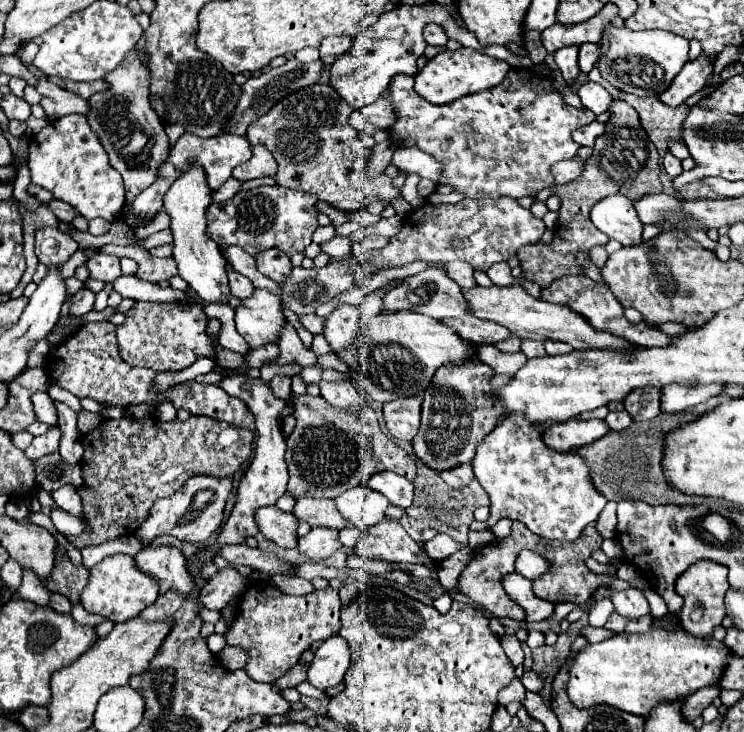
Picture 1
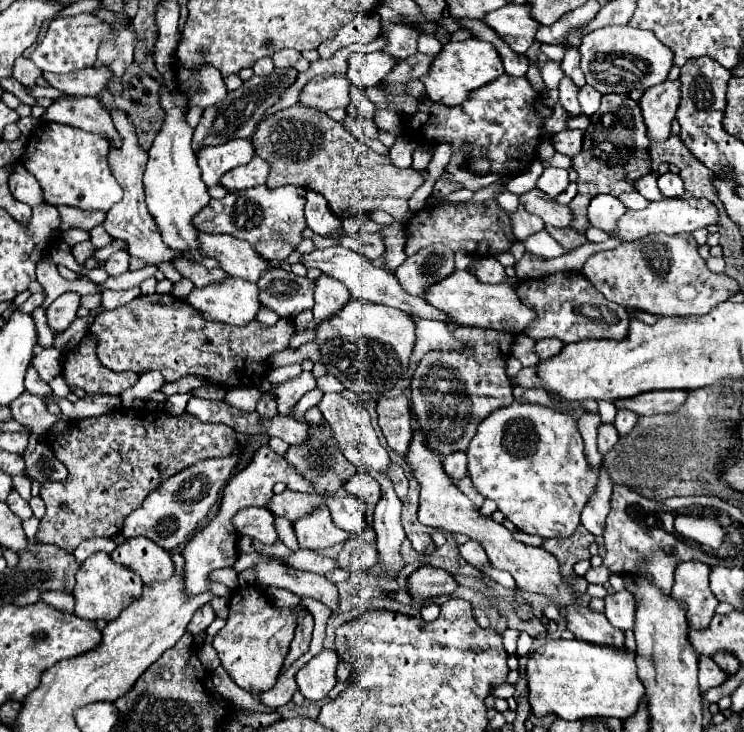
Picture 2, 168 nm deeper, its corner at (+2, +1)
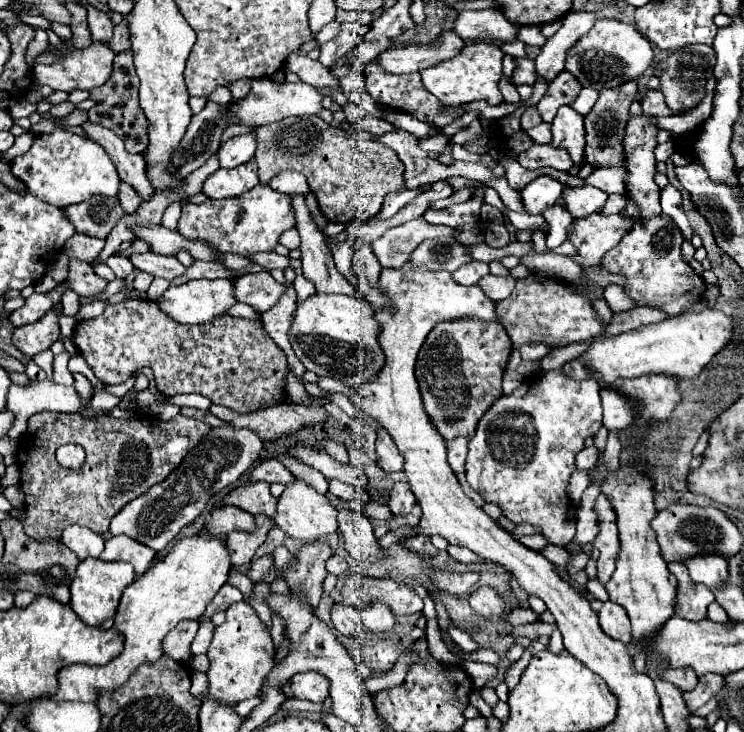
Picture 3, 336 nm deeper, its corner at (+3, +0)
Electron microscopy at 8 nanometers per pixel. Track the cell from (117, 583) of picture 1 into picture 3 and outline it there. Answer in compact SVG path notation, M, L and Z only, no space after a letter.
M88 557L84 561L80 561L76 575L72 579L70 585L70 607L74 609L74 613L88 625L98 627L102 621L110 619L116 613L116 607L120 603L122 591L124 587L128 587L134 581L134 567L130 563L124 561L102 561L96 557Z

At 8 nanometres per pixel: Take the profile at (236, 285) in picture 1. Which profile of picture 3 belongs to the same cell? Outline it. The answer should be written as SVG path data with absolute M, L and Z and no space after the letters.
M156 253L132 255L130 261L140 271L152 273L154 277L164 277L168 281L172 281L174 277L184 275L184 271L186 271L186 267L176 257L166 257L166 255L156 255Z

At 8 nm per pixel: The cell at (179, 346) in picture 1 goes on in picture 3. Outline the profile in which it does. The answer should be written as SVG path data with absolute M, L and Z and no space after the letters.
M126 299L116 305L108 305L100 317L78 323L74 331L74 345L102 383L118 385L124 383L140 367L150 367L156 375L156 383L162 393L198 393L208 397L212 403L220 403L236 413L250 413L268 405L276 405L284 397L286 353L266 333L260 319L250 321L222 315L210 323L183 325L168 317L156 301Z

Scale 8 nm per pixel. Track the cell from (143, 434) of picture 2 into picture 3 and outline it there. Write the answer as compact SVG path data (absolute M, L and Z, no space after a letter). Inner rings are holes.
M36 413L28 419L28 431L26 435L20 437L18 453L16 453L16 463L20 467L20 487L26 493L26 523L24 529L34 541L60 541L62 531L68 525L82 525L92 529L94 533L102 535L108 531L110 521L116 513L122 511L126 503L136 499L138 495L146 493L152 485L164 481L196 447L208 433L210 425L198 419L190 419L184 415L176 415L170 421L162 421L152 415L152 425L150 417L130 417L130 419L114 419L100 415L96 419L84 419L80 415L68 415L68 413ZM66 443L78 443L86 451L86 463L80 469L66 469L60 467L56 461L56 449L66 445Z

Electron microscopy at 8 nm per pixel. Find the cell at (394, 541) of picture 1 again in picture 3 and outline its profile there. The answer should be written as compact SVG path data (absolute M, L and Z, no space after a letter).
M332 555L326 563L326 569L328 573L334 573L334 575L344 575L348 571L348 561L344 557L338 557L338 555Z

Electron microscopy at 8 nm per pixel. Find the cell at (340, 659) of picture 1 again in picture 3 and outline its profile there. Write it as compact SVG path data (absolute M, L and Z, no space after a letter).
M306 671L306 673L296 673L290 679L290 687L296 699L308 699L312 703L322 703L328 697L330 681L316 671Z

